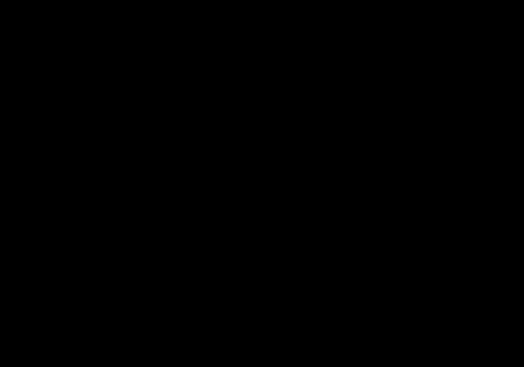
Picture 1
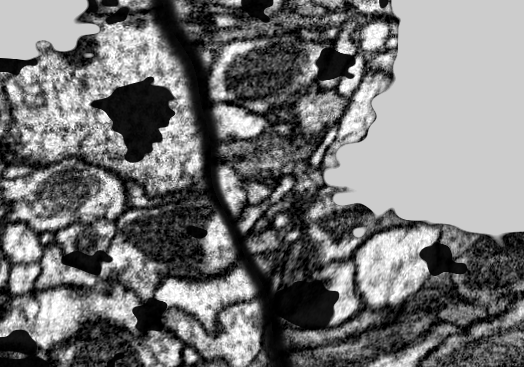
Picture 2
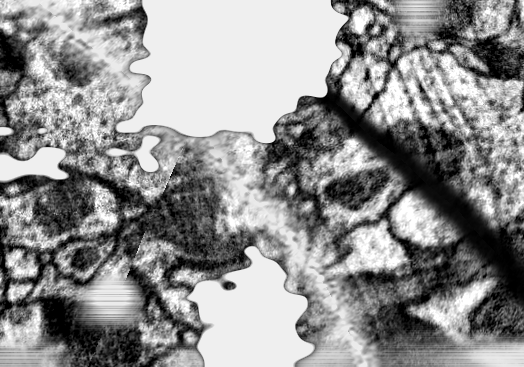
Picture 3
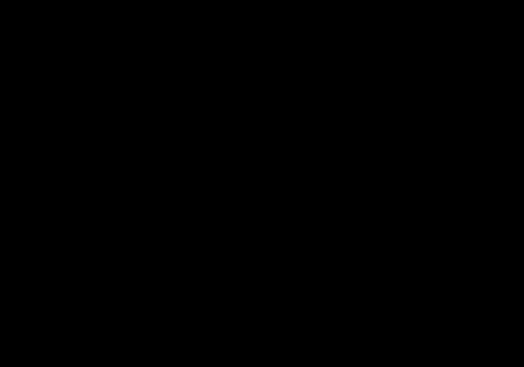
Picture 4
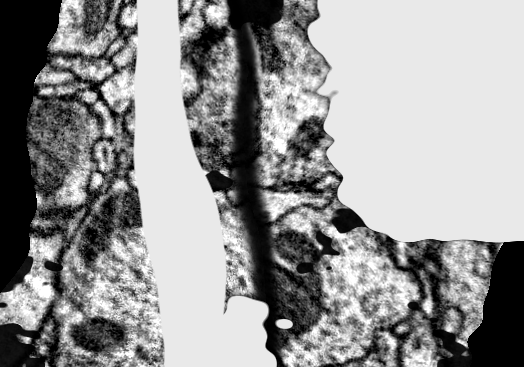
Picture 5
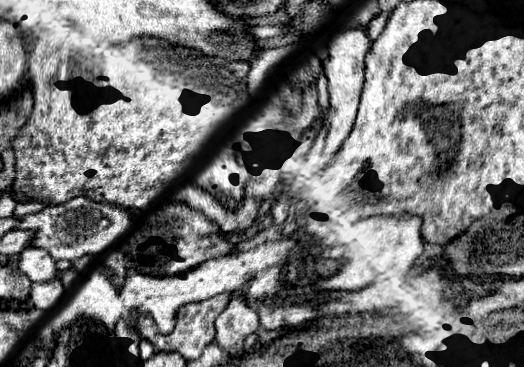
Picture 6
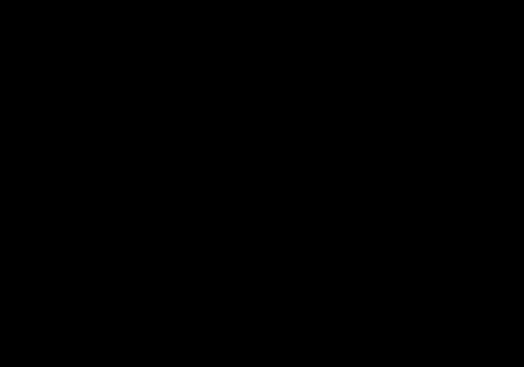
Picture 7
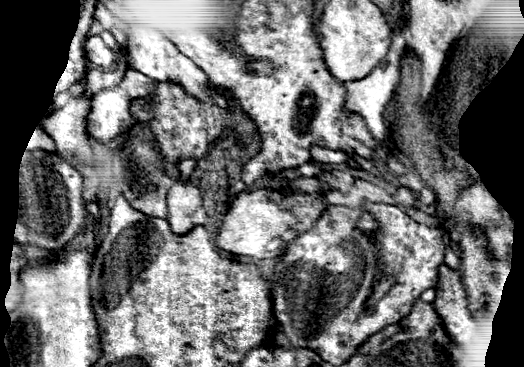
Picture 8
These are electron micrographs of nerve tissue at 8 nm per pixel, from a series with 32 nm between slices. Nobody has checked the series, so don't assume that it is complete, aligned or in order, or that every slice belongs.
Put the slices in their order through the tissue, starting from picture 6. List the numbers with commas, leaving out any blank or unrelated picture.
6, 2, 3, 8, 5

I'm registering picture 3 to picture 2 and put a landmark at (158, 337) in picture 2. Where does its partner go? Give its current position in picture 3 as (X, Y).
(159, 318)

